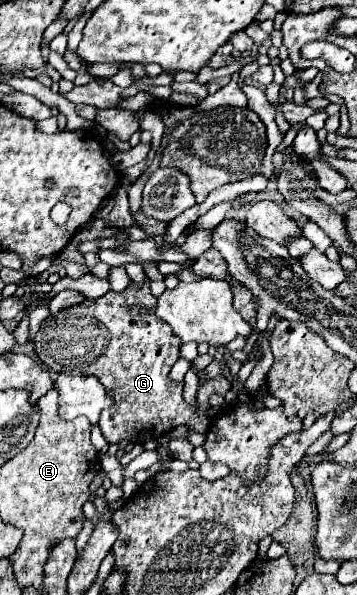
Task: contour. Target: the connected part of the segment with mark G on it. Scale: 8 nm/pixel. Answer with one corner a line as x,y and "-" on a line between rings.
150,278
144,280
142,286
136,286
134,282
128,284
122,292
108,292
96,300
84,300
82,304
76,304
72,308
66,308
64,312
58,312
56,316
48,316
40,332
36,334
36,354
38,358
50,366
56,372
68,372
68,374
94,374
100,378
104,388
116,396
116,404
100,414
100,430
104,438
112,444
120,440
138,442
144,444
148,440
158,440
160,436
168,434
180,424
190,424
192,430
204,434
208,431
210,417
203,414
194,414
194,406
186,406
182,400
182,384
170,380
170,368
178,360
180,354
180,338
172,334
168,324
158,320
152,314
136,312
134,306
145,305
147,308
155,308
156,297
150,291

